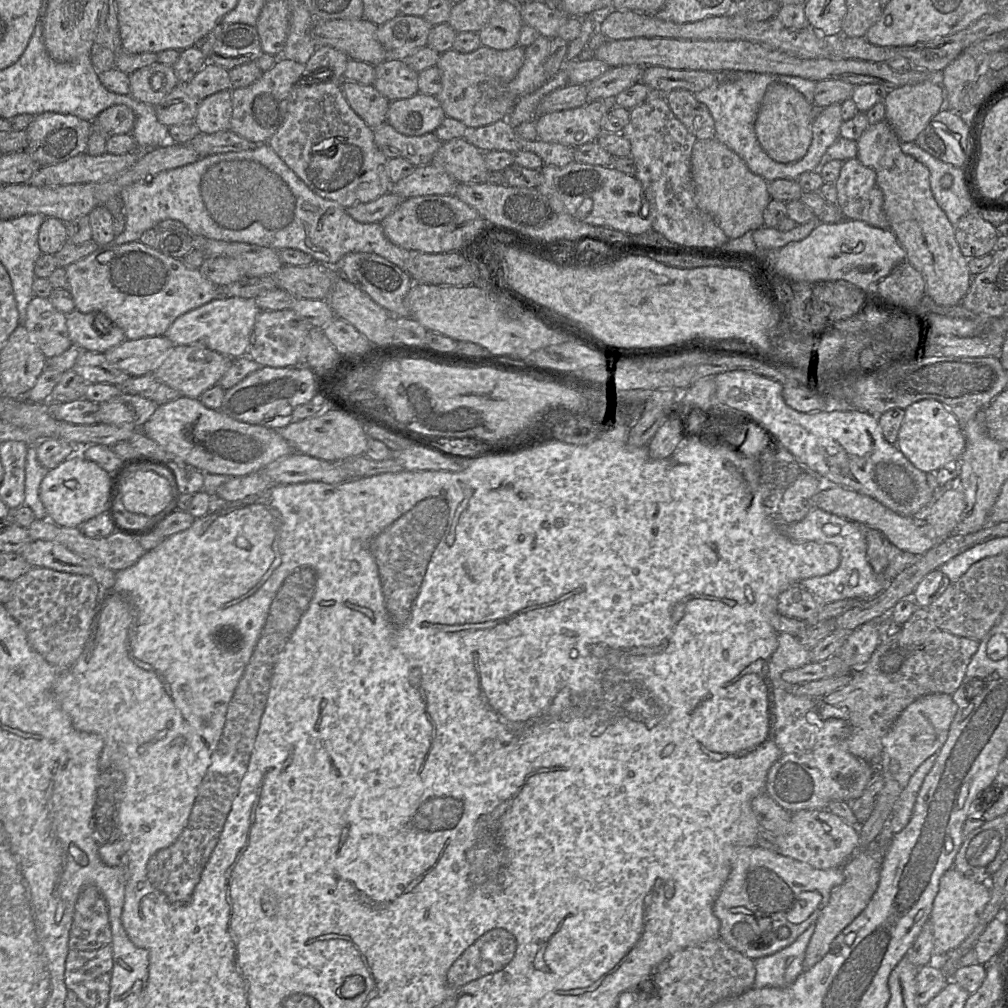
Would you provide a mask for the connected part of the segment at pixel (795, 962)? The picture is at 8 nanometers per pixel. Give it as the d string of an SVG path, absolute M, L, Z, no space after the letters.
M812 923L791 945L755 960L754 988L783 988L794 983L803 972L806 949L815 927L816 923Z

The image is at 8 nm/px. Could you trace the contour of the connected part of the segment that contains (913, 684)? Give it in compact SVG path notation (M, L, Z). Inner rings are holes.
M917 607L901 626L901 632L890 642L879 643L870 659L860 668L854 669L852 680L838 691L819 697L818 711L823 719L846 720L851 728L847 739L848 751L867 762L878 764L883 744L882 738L899 714L916 699L933 693L952 695L960 686L967 666L979 647L979 641L953 635L943 631L930 618L927 608Z

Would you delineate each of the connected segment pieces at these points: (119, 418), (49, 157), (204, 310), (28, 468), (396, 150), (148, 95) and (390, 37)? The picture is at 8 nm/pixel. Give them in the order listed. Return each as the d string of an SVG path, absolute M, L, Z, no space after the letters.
M121 393L111 400L100 403L98 423L111 425L133 425L142 427L158 408L158 404L140 395Z
M42 113L35 116L26 128L28 146L26 151L41 167L59 164L87 150L88 140L93 131L92 122L71 114Z
M221 295L179 316L169 326L164 336L175 346L204 345L225 356L239 358L247 353L254 324L260 311L253 298Z
M29 446L25 464L24 504L32 509L36 519L47 519L47 511L40 498L40 485L48 471L39 463L35 446Z
M387 122L372 129L376 147L388 159L401 157L415 167L431 163L443 143L434 132L421 136L406 136L397 132Z
M155 62L129 74L130 95L157 106L180 84L172 66Z
M401 14L377 27L378 39L387 60L403 61L416 50L427 46L432 28L423 17Z

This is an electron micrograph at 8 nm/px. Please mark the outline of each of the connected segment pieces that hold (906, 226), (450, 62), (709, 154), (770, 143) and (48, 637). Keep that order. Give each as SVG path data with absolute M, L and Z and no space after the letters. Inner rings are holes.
M886 120L869 125L856 142L856 158L875 171L877 185L884 197L883 207L889 221L889 229L905 249L906 261L922 275L925 281L925 294L941 306L960 304L968 292L973 276L969 272L967 259L962 255L955 239L954 225L950 223L933 197L929 170L914 157L903 153L900 148L901 141Z
M517 45L508 50L480 46L470 53L453 49L444 52L436 64L441 74L442 89L436 95L447 117L478 128L506 119L516 104L517 97L509 88L524 61L525 48Z
M715 137L696 140L691 152L691 175L698 207L711 214L729 239L763 226L763 213L771 197L768 182L753 173L745 162Z
M772 82L768 85L755 120L757 139L766 154L776 162L794 163L807 152L812 138L812 122L817 109L794 87Z
M33 566L12 581L12 596L4 606L23 629L31 647L60 673L82 655L93 631L100 594L102 589L90 576Z

